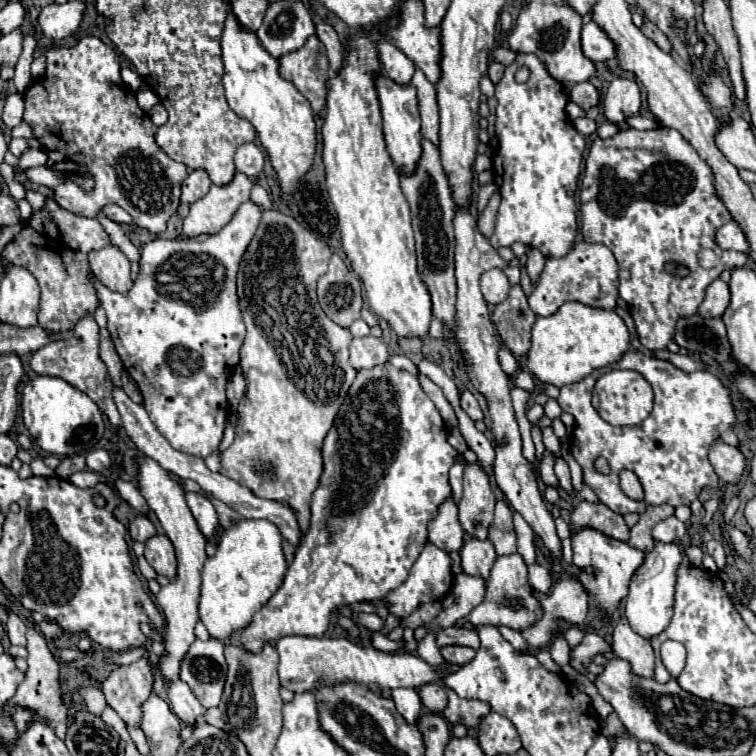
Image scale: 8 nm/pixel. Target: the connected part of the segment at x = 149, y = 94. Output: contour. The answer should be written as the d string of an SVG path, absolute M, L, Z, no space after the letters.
M142 85L138 89L138 93L136 94L136 100L138 105L145 112L149 112L153 106L155 106L159 102L158 96L154 94L150 89L145 91L148 87L146 85Z

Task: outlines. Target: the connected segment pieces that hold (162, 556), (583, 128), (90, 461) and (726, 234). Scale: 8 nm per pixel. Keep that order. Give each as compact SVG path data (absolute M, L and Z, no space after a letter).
M156 534L146 542L146 550L144 550L144 558L148 560L148 564L156 570L156 574L162 574L166 578L174 578L176 576L176 556L174 556L174 546L170 542L170 538L166 538L164 534Z
M576 118L576 120L574 120L574 128L576 128L584 138L588 138L588 136L592 136L592 134L596 132L596 122L594 122L594 120L588 120L588 118Z
M94 450L86 456L86 466L92 470L92 472L106 472L110 468L110 456L106 450Z
M736 222L724 224L724 226L716 232L716 242L718 242L718 246L722 246L722 250L740 250L740 252L748 252L746 236L744 236L744 232L738 228Z

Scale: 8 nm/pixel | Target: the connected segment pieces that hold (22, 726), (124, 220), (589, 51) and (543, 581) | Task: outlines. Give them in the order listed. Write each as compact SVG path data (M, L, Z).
M16 706L14 712L12 712L12 722L16 724L18 736L22 736L22 732L26 732L28 726L34 722L34 712L26 710L24 706Z
M110 204L110 206L104 206L102 208L114 222L118 222L118 224L132 224L132 218L130 218L130 214L126 212L126 210L122 210L120 206L114 206L114 204Z
M592 20L584 22L582 26L582 54L586 54L586 58L596 64L614 58L614 44L604 34L604 30Z
M532 564L528 566L528 582L532 590L542 590L542 594L546 594L546 590L550 590L552 586L552 574L548 568L540 564Z

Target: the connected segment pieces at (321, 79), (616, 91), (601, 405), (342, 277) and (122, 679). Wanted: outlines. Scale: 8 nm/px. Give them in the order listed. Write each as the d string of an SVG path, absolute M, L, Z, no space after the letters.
M310 36L308 42L280 60L280 76L292 82L298 92L310 102L312 108L326 106L326 80L328 80L328 58L326 48L318 36Z
M616 78L610 82L602 110L606 120L622 126L626 124L628 114L636 114L640 108L640 90L634 80L628 78Z
M612 370L598 378L592 390L592 402L598 414L612 426L634 426L640 424L652 410L654 392L648 380L636 370Z
M334 254L328 272L318 280L318 302L326 316L342 328L348 328L362 310L362 294L358 276Z
M140 658L138 662L130 666L120 666L112 670L112 674L102 682L102 692L106 696L106 702L112 710L118 712L118 716L124 720L124 724L140 728L142 722L142 704L152 692L152 666L146 658Z

